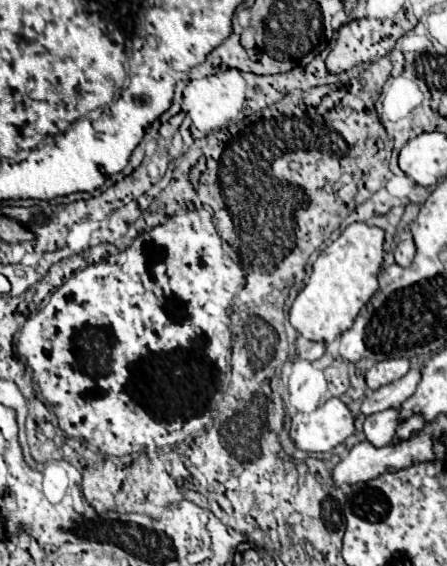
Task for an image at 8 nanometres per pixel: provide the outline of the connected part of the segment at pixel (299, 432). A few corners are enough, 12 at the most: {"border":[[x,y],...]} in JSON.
{"border":[[333,397],[291,419],[289,437],[307,453],[331,451],[353,433],[353,415]]}

